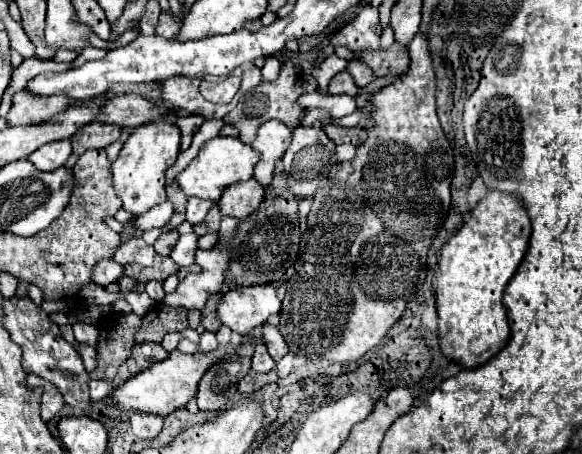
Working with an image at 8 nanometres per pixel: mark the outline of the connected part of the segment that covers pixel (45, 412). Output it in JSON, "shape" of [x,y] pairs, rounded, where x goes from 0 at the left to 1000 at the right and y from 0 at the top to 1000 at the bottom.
{"shape":[[[48,828],[48,837],[72,837],[65,850],[76,855],[72,877],[69,877],[69,916],[76,930],[86,930],[110,894],[110,881],[103,872],[103,863],[96,859],[96,850],[89,850],[86,841],[76,841],[76,833],[65,828]]]}

